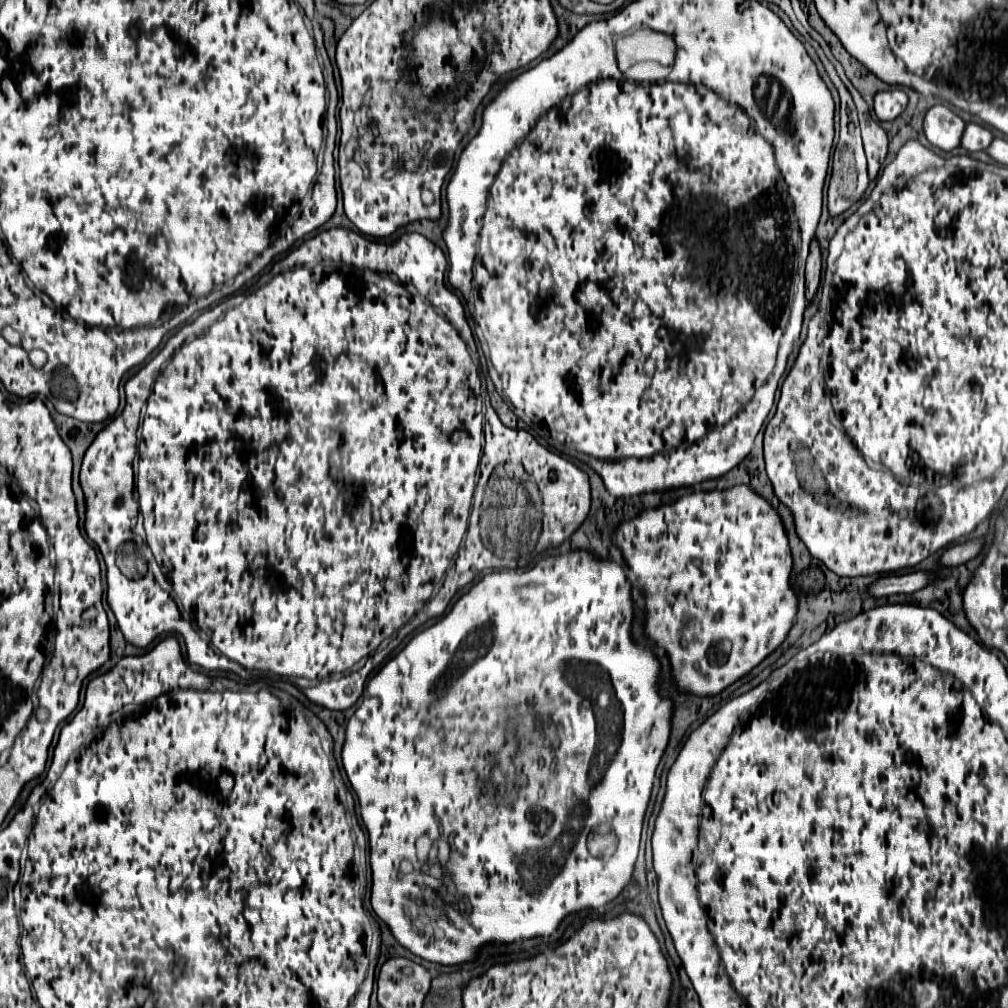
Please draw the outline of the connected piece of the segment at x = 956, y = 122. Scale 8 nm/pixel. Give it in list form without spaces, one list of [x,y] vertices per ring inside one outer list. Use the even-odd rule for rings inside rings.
[[[937,104],[925,114],[923,130],[933,146],[937,146],[943,152],[949,152],[959,146],[965,130],[965,122],[947,106]]]

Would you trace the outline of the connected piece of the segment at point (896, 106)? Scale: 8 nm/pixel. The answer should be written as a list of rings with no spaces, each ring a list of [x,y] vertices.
[[[883,90],[875,94],[875,114],[879,120],[895,120],[907,106],[903,90]]]

